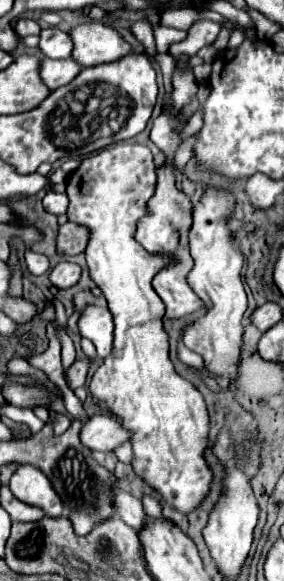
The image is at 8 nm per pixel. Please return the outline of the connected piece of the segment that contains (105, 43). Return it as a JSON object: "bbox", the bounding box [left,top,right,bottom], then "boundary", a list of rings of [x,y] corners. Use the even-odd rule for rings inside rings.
{"bbox":[68,23,132,67],"boundary":[[[86,23],[68,31],[74,49],[72,59],[80,67],[92,67],[120,59],[124,53],[132,53],[130,45],[108,25]]]}

